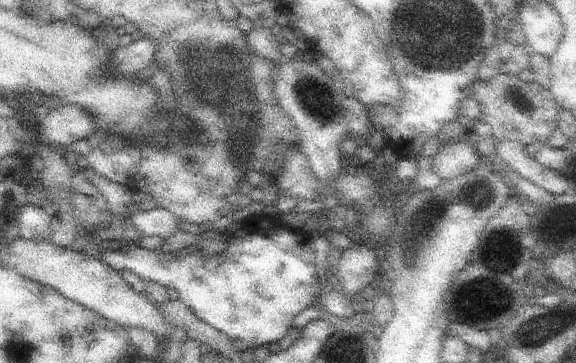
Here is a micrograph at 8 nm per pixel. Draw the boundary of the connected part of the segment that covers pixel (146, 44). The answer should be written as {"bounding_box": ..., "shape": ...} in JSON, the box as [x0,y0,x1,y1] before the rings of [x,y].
{"bounding_box":[113,35,155,73],"shape":[[[139,35],[134,41],[125,47],[120,47],[113,52],[115,63],[119,65],[119,71],[129,71],[129,73],[139,73],[145,67],[153,63],[155,57],[155,43],[147,37]]]}

